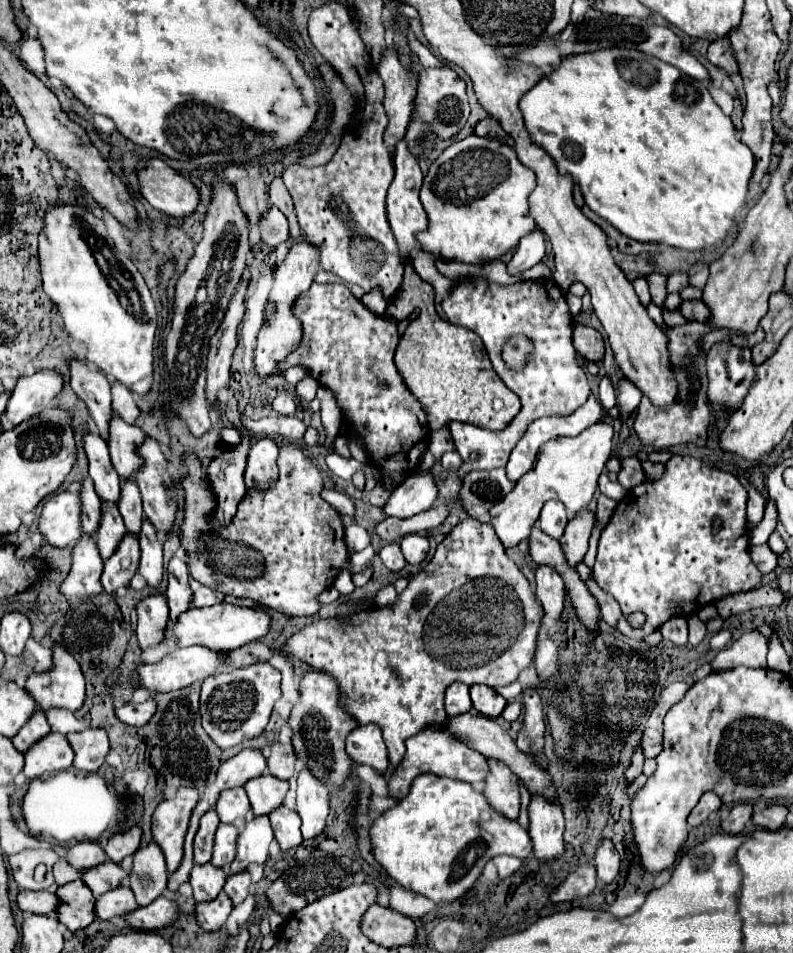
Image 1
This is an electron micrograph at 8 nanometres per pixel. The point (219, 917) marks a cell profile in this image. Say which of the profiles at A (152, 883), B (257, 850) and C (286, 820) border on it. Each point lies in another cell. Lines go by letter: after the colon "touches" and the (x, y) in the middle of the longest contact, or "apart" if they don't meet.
A: apart
B: apart
C: apart

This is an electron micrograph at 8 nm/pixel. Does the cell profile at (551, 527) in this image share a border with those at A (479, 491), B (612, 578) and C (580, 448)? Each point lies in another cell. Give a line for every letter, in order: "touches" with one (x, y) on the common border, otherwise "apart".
A: apart
B: apart
C: touches (554, 499)

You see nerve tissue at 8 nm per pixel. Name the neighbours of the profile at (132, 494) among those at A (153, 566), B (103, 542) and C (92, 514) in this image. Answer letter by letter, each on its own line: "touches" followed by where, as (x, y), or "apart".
A: touches (141, 526)
B: touches (122, 518)
C: apart

